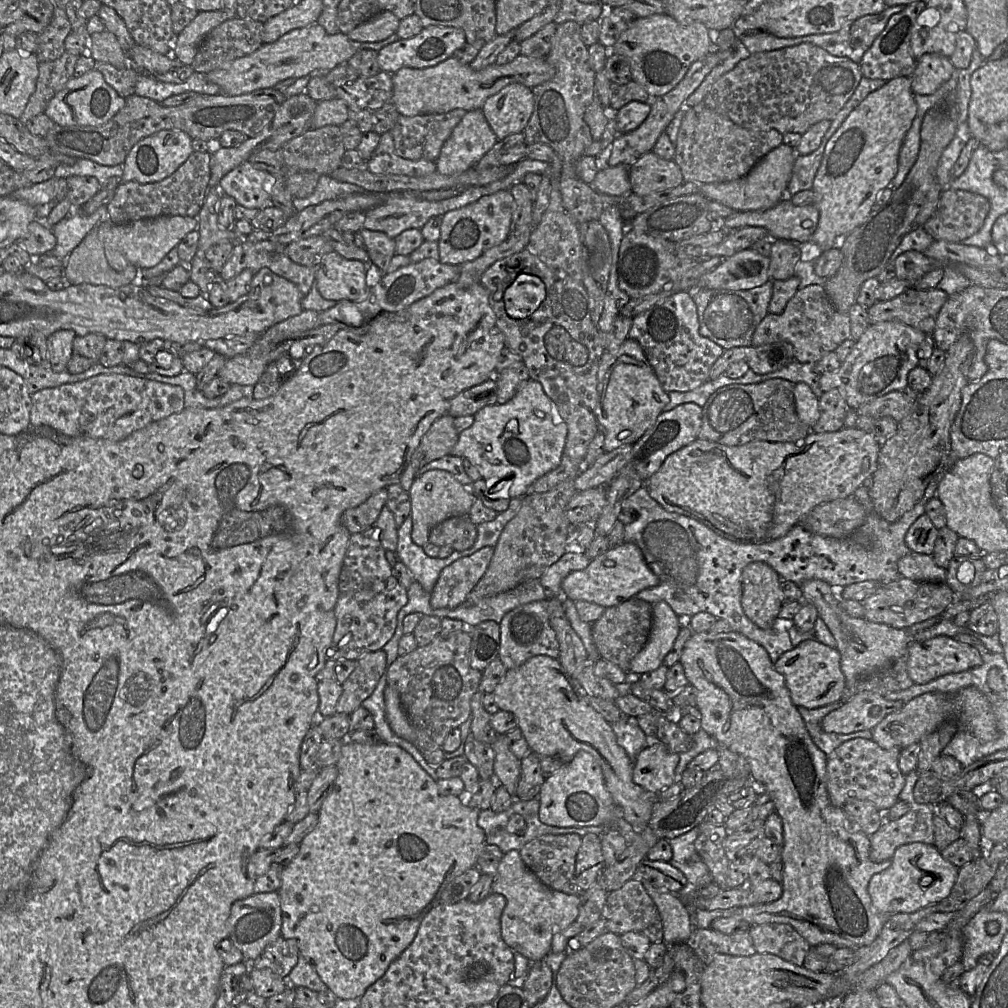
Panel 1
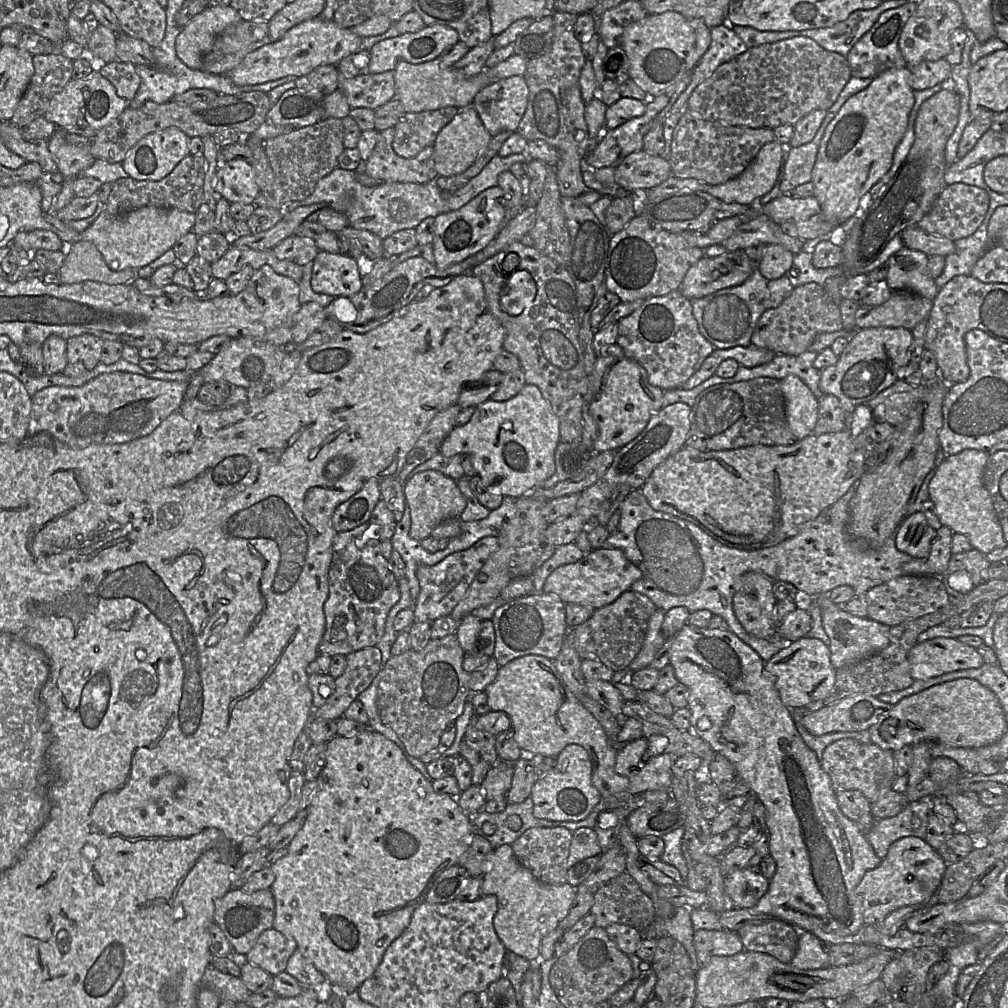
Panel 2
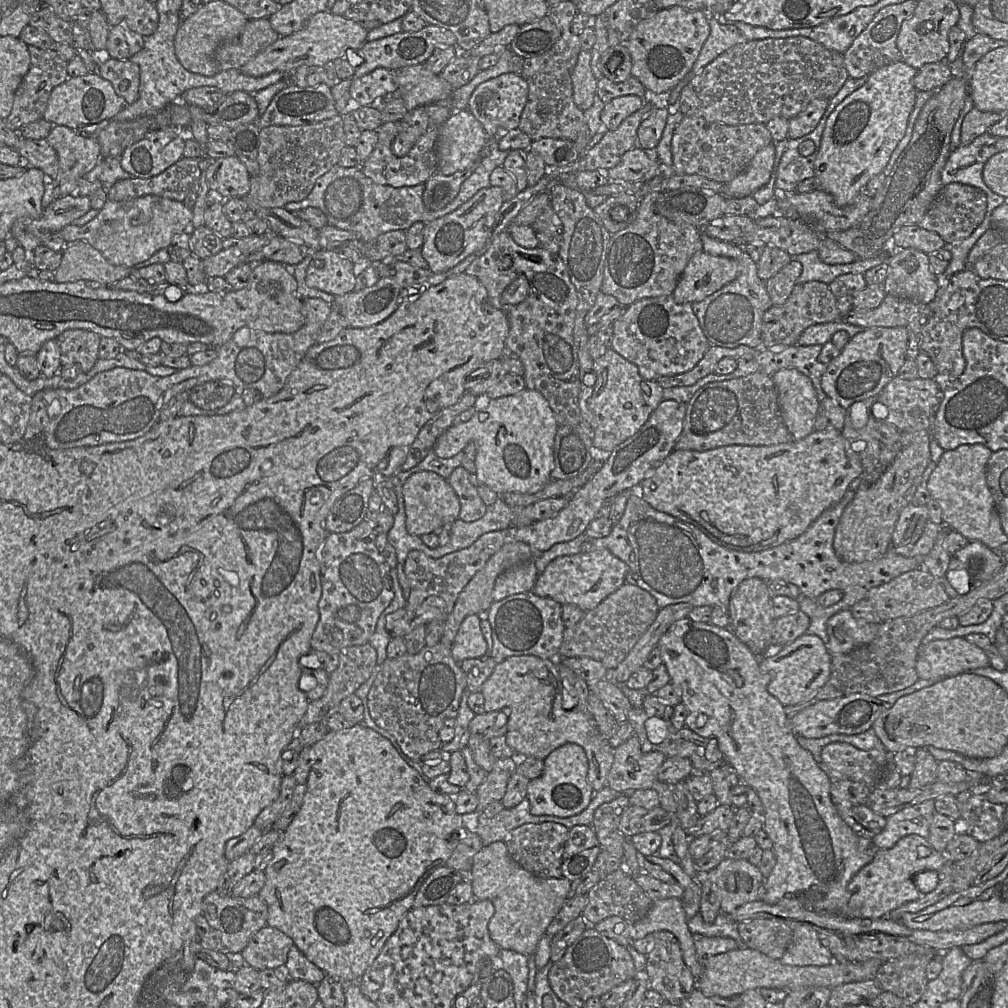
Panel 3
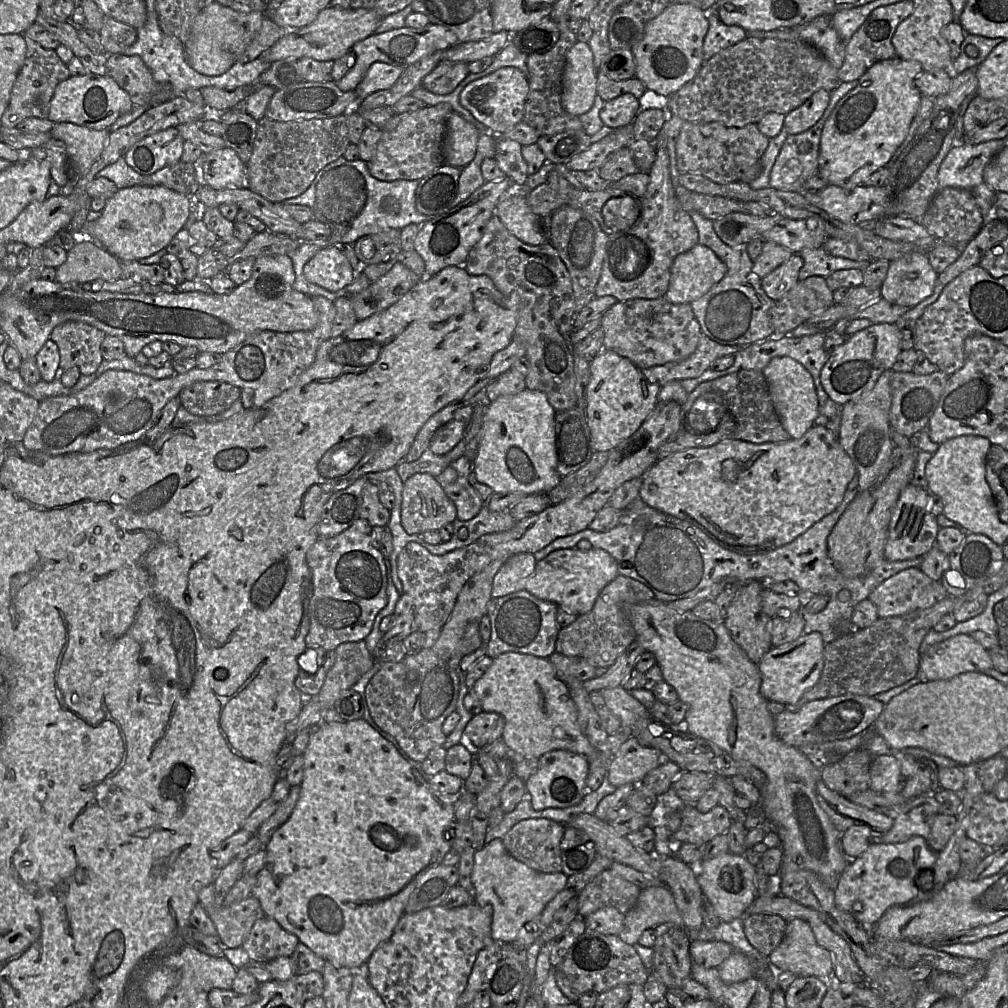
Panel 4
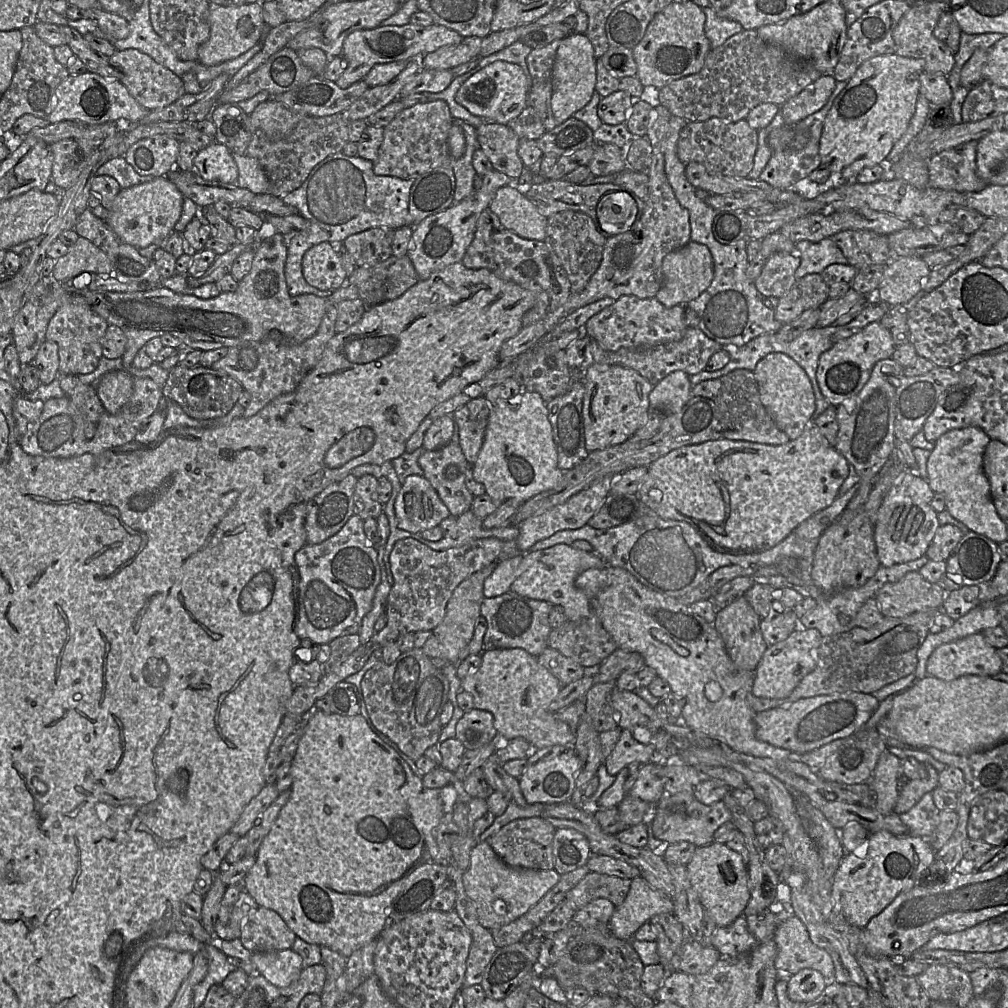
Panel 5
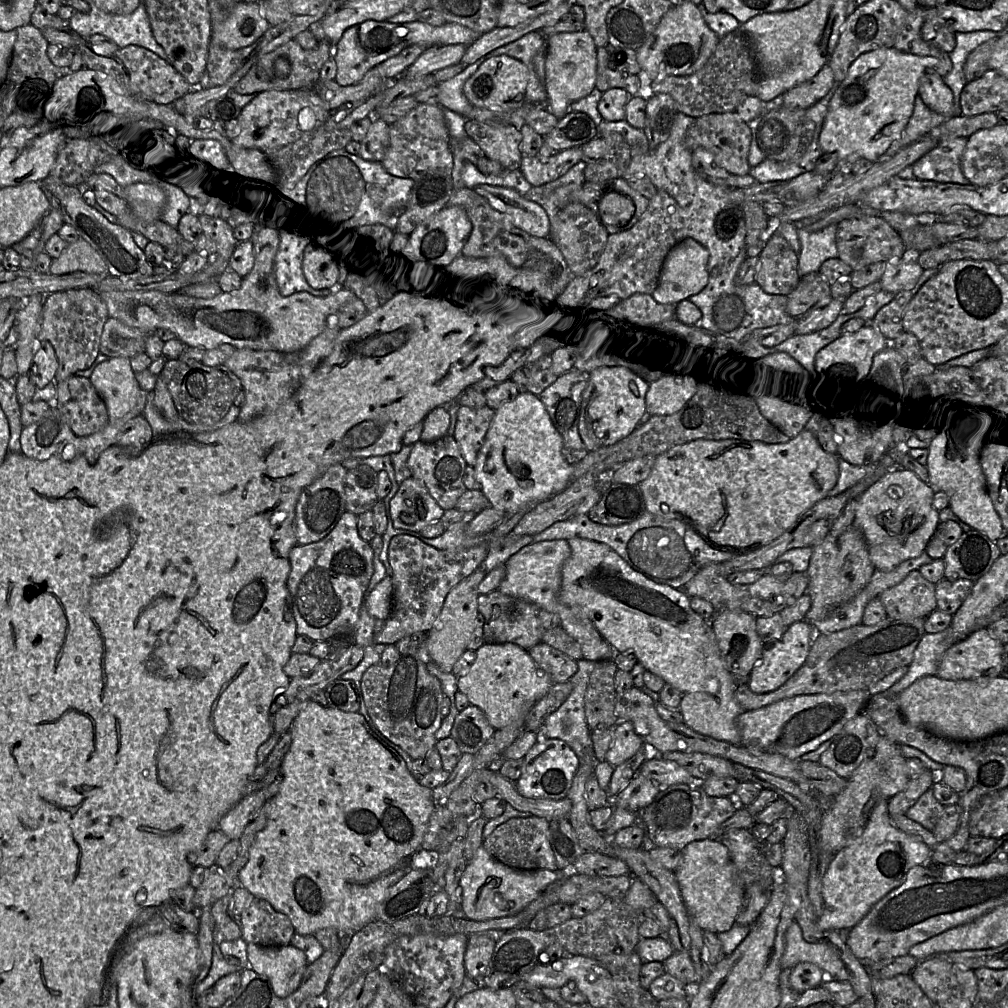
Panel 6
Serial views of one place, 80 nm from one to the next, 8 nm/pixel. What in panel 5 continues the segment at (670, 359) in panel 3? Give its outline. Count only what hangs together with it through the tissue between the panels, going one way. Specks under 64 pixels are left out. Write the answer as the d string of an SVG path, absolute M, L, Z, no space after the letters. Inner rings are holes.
M624 295L592 316L584 326L584 333L595 339L605 350L650 347L678 341L688 328L685 322L685 305L665 307L655 297L639 298Z

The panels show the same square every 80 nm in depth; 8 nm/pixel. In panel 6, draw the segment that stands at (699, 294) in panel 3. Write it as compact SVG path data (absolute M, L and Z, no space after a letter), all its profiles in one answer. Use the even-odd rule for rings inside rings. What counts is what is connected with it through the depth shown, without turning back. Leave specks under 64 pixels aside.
M686 237L675 245L665 257L657 288L651 294L659 304L676 305L690 296L698 294L708 283L709 252L696 240Z

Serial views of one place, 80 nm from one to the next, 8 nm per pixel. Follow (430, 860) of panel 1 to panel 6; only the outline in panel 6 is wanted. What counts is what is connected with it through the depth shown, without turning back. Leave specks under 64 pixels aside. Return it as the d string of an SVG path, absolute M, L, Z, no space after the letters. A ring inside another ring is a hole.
M311 699L308 700L303 705L303 707L301 708L298 715L296 716L296 718L294 719L293 723L291 724L289 728L289 733L291 734L291 737L292 737L292 743L281 765L281 769L283 771L283 781L280 785L279 791L275 796L273 796L270 799L267 799L266 803L261 809L261 811L264 811L266 813L267 824L265 828L256 835L253 845L250 848L249 859L238 873L238 880L237 880L238 885L246 888L254 897L267 900L277 911L280 911L286 914L289 917L290 921L292 922L296 933L299 933L301 935L315 935L315 933L318 930L321 930L324 928L335 928L344 937L350 937L351 934L360 930L368 923L375 921L376 915L378 912L378 906L384 900L389 888L395 885L411 869L413 869L411 867L412 856L420 849L424 834L428 827L430 816L434 812L435 807L436 807L432 789L421 785L420 782L411 774L402 756L388 744L387 740L383 738L385 736L377 729L377 727L374 725L371 718L370 720L373 726L368 724L368 721L359 711L358 712L344 712L344 711L341 711L339 709L332 708L332 707L323 707Z

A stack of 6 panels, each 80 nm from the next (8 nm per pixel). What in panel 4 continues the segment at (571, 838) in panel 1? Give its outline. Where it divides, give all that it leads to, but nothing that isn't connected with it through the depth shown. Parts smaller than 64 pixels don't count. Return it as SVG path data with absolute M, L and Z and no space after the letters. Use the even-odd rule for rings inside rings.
M531 818L515 824L502 838L508 853L517 861L542 873L562 871L561 840L565 824Z

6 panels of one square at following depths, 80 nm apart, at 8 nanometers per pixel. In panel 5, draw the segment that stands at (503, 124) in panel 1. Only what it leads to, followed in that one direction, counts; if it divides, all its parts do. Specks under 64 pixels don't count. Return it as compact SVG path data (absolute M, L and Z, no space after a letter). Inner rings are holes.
M495 61L473 74L460 87L456 101L471 114L488 122L508 125L527 106L528 83L522 68L514 63Z

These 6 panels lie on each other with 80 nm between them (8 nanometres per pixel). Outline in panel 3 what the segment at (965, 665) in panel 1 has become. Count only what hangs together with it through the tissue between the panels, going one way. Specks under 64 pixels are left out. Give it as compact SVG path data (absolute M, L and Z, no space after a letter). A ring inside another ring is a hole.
M964 637L934 640L921 646L915 670L919 679L948 678L990 665L988 657L978 646Z

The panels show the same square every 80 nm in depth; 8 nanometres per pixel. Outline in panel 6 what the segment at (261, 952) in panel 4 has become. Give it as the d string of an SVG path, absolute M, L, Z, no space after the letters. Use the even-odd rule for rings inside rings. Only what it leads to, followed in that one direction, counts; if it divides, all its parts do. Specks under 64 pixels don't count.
M254 898L251 905L239 917L241 938L248 944L254 943L261 946L285 946L291 943L296 933L289 917L277 911L267 900Z

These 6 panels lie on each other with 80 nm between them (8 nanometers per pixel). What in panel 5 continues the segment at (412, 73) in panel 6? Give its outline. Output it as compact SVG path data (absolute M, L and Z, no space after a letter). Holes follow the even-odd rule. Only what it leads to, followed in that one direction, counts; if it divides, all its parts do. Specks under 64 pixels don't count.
M477 36L465 37L454 45L440 47L434 52L422 56L424 69L451 70L465 62L478 58L483 38Z

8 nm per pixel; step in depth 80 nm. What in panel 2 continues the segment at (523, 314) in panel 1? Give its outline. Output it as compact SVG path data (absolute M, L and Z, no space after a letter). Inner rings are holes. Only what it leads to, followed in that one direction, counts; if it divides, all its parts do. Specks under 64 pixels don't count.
M524 270L516 271L504 285L500 303L508 314L519 315L533 303L536 293L536 284L531 275Z

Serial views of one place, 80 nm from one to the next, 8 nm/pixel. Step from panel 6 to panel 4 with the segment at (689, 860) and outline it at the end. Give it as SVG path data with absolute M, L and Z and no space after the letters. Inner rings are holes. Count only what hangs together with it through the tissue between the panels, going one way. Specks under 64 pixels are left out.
M726 852L714 858L702 860L696 866L696 878L704 899L706 898L712 904L722 922L743 918L757 898L756 867L747 860L745 855Z

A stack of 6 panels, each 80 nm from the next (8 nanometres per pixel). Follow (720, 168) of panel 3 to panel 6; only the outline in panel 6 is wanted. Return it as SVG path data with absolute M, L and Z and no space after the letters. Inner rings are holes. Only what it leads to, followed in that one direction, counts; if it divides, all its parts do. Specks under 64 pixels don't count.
M735 112L701 116L689 127L685 136L685 145L689 150L694 151L699 147L708 150L719 167L739 176L749 174L751 167L748 162L748 154L751 141L751 129Z

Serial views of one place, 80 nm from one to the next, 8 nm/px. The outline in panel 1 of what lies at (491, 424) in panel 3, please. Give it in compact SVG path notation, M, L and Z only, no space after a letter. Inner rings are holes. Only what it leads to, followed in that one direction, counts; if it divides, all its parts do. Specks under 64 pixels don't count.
M527 379L522 382L515 395L504 404L486 405L474 414L473 424L458 434L458 441L451 455L468 459L485 480L494 480L491 491L503 498L507 493L510 499L521 498L528 487L539 477L556 469L564 453L567 438L567 425L555 403L546 395L540 382Z

